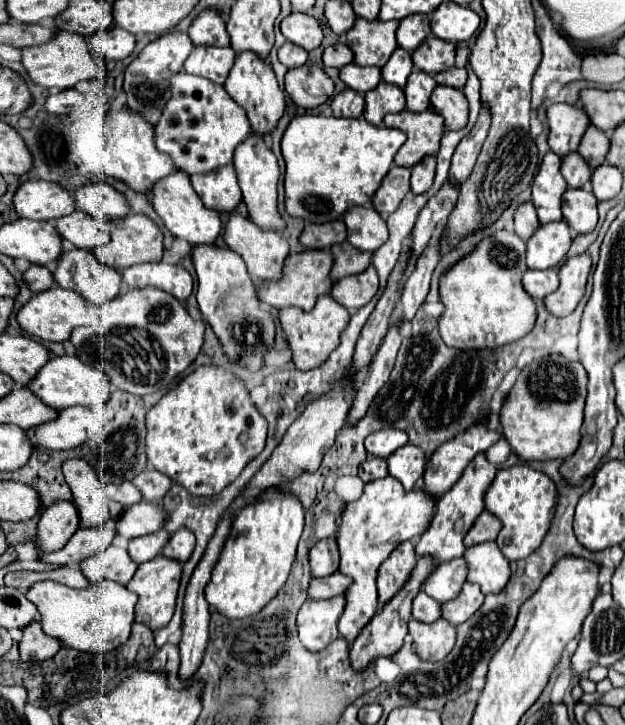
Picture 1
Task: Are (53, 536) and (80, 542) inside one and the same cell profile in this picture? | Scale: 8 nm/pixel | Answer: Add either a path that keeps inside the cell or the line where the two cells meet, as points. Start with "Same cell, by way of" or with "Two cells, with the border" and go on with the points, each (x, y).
Two cells, with the border (35, 535), (38, 537), (39, 545), (43, 548), (43, 551), (53, 552), (65, 547), (66, 542), (70, 540), (74, 532), (80, 527)

